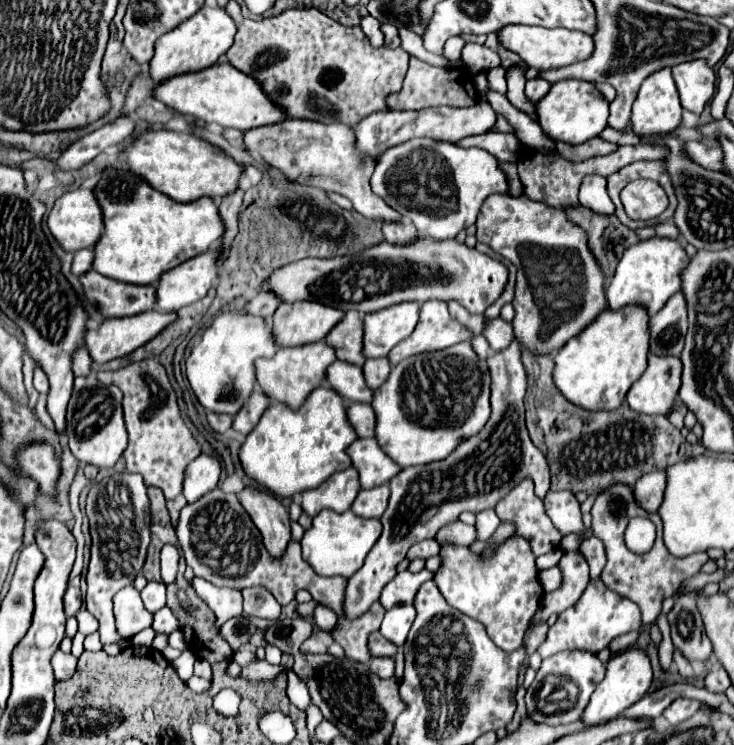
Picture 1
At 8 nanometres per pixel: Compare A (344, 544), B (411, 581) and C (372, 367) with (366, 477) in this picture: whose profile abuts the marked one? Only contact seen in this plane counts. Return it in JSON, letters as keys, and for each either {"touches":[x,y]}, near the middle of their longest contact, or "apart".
{"A":"apart","B":"apart","C":"apart"}

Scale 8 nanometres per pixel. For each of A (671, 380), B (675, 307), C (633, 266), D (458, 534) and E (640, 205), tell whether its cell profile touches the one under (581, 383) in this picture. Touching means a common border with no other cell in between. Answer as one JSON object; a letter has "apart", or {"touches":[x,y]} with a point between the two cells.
{"A":{"touches":[636,379]},"B":{"touches":[647,336]},"C":{"touches":[628,305]},"D":"apart","E":"apart"}

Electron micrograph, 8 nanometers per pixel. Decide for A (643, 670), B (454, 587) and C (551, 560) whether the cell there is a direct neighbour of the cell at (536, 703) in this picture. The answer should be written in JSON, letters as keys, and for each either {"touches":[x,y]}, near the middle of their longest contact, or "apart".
{"A":{"touches":[592,693]},"B":"apart","C":"apart"}

